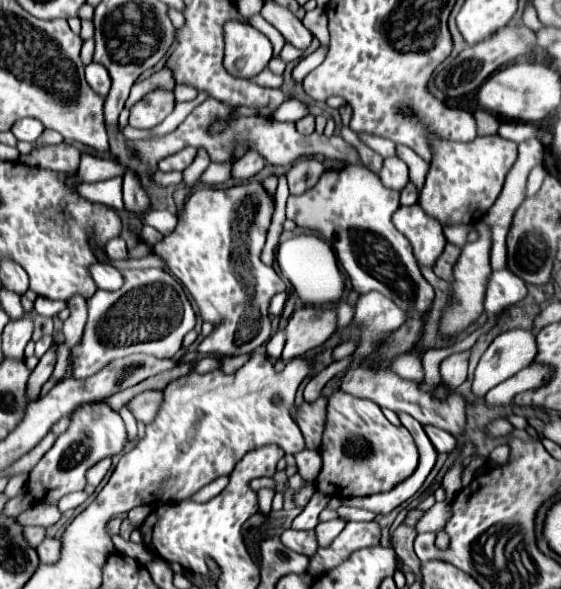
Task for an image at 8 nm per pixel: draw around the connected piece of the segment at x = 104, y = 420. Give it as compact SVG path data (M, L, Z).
M91 402L79 406L73 416L69 430L57 438L53 448L39 460L39 464L29 472L29 482L27 482L27 492L33 496L35 504L47 504L47 506L57 506L63 496L75 490L85 490L87 480L85 472L97 464L99 460L113 456L123 450L127 444L127 432L121 416L113 412L107 404L103 402Z

